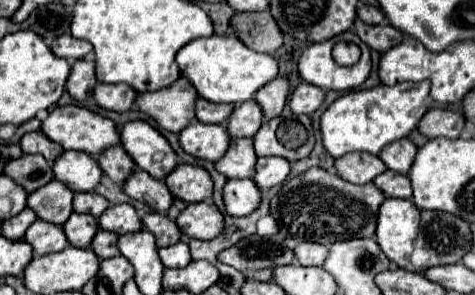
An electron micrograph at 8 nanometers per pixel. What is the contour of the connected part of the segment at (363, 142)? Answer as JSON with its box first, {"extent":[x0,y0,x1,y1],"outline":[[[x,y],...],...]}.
{"extent":[321,82,429,158],"outline":[[[399,82],[395,86],[375,86],[371,90],[351,90],[337,98],[321,116],[321,142],[333,156],[341,158],[349,152],[379,154],[379,150],[395,140],[405,138],[427,112],[429,82]]]}

